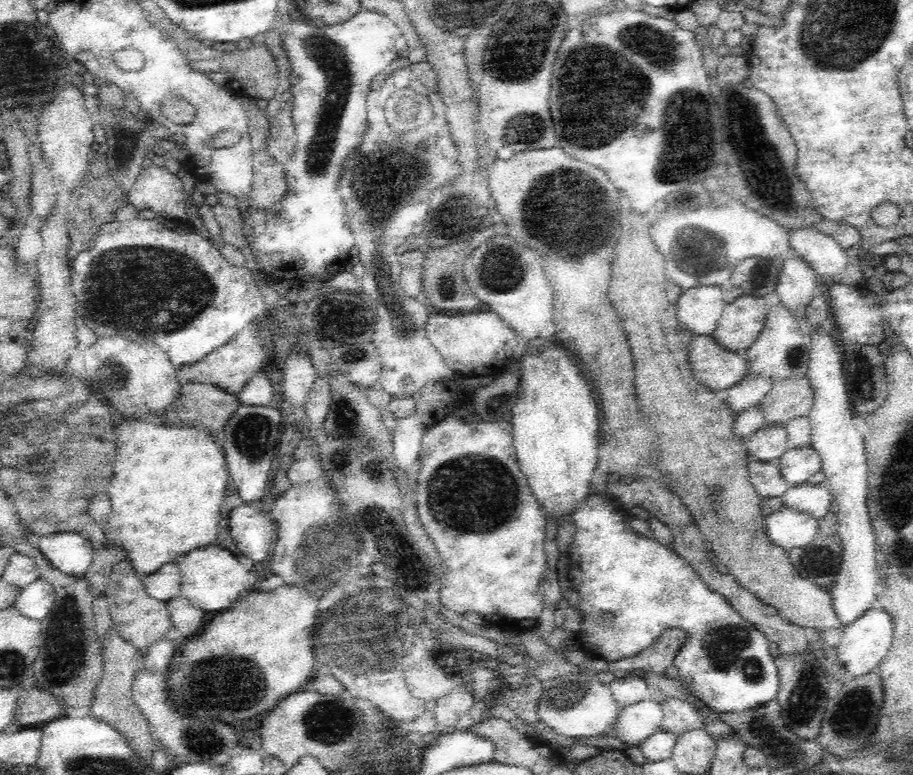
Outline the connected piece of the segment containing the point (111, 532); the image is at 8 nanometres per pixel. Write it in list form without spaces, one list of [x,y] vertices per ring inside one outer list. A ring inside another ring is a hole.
[[[134,418],[115,426],[113,433],[116,436],[116,456],[112,482],[106,491],[112,500],[106,535],[116,546],[128,552],[133,569],[139,574],[149,575],[162,565],[176,562],[176,558],[194,548],[212,544],[218,534],[220,504],[224,500],[226,484],[229,484],[225,452],[214,441],[214,435],[200,427],[174,428]]]

